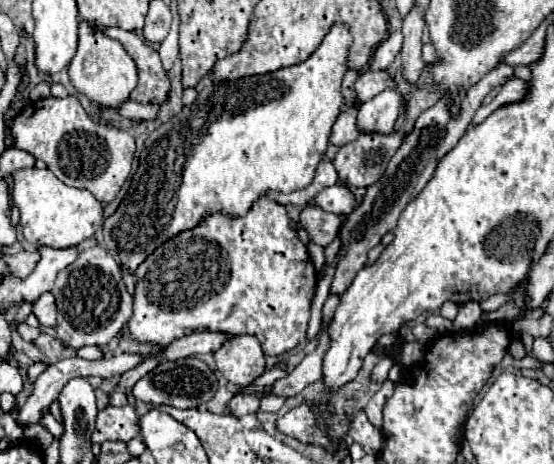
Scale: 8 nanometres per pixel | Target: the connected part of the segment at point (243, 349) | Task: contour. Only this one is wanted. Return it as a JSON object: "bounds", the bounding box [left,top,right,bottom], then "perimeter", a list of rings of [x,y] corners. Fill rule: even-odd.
{"bounds":[214,335,266,387],"perimeter":[[[236,335],[214,353],[218,371],[226,381],[246,387],[266,371],[260,341],[252,335]]]}

